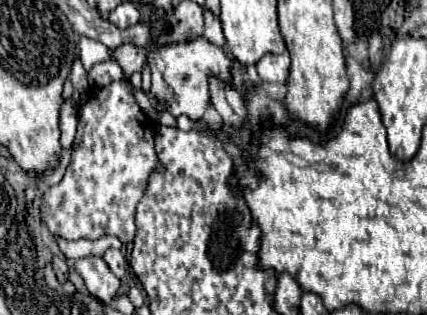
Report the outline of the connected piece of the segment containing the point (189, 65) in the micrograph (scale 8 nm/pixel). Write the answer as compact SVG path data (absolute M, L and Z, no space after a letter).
M193 38L183 44L173 44L169 48L159 48L149 54L151 68L155 74L163 76L163 96L159 98L159 104L171 114L171 116L189 116L193 122L199 122L205 114L205 110L211 106L209 96L209 80L217 78L223 84L235 88L233 84L233 68L235 60L219 46L213 46L205 38Z

